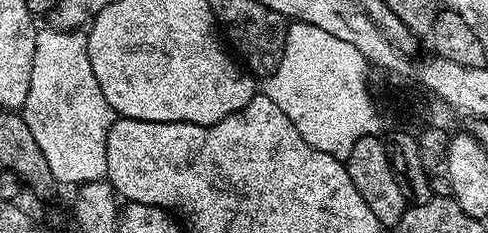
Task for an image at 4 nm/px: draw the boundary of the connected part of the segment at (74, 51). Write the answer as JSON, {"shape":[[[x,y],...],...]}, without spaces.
{"shape":[[[54,33],[35,35],[33,80],[21,113],[25,124],[29,124],[29,132],[33,132],[33,140],[37,140],[37,148],[49,160],[56,183],[68,182],[75,188],[107,177],[105,148],[113,111],[101,92],[101,84],[97,84],[97,76],[93,76],[86,33]]]}

